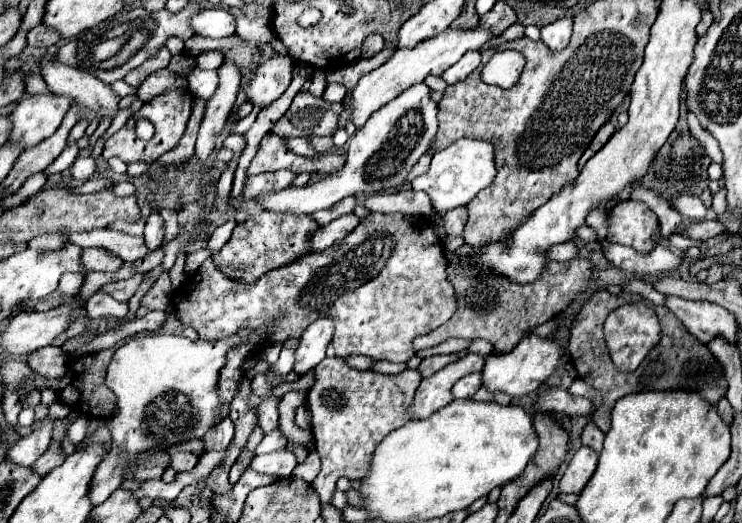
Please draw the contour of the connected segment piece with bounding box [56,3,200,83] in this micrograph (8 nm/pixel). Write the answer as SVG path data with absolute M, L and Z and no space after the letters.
M190 3L178 15L172 15L166 9L146 11L142 7L122 11L114 17L102 21L94 29L84 31L78 37L70 39L64 47L60 47L56 59L60 63L88 71L90 75L96 75L96 79L100 79L102 83L114 83L114 81L122 79L130 69L142 65L148 57L152 57L166 43L168 37L174 35L174 37L180 37L184 41L188 37L192 37L192 29L188 25L188 19L192 15L196 15L198 11L200 11L200 7L196 3Z

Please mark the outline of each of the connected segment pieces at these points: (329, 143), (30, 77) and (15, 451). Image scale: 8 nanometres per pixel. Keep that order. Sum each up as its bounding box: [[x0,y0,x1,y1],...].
[[312,137,336,155],[26,73,50,95],[8,417,58,467]]

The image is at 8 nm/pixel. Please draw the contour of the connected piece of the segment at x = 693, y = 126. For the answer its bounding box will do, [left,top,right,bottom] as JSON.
[687,111,723,164]

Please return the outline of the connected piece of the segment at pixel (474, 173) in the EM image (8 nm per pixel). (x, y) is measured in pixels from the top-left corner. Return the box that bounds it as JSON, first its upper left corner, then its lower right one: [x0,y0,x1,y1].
[412,139,496,213]

